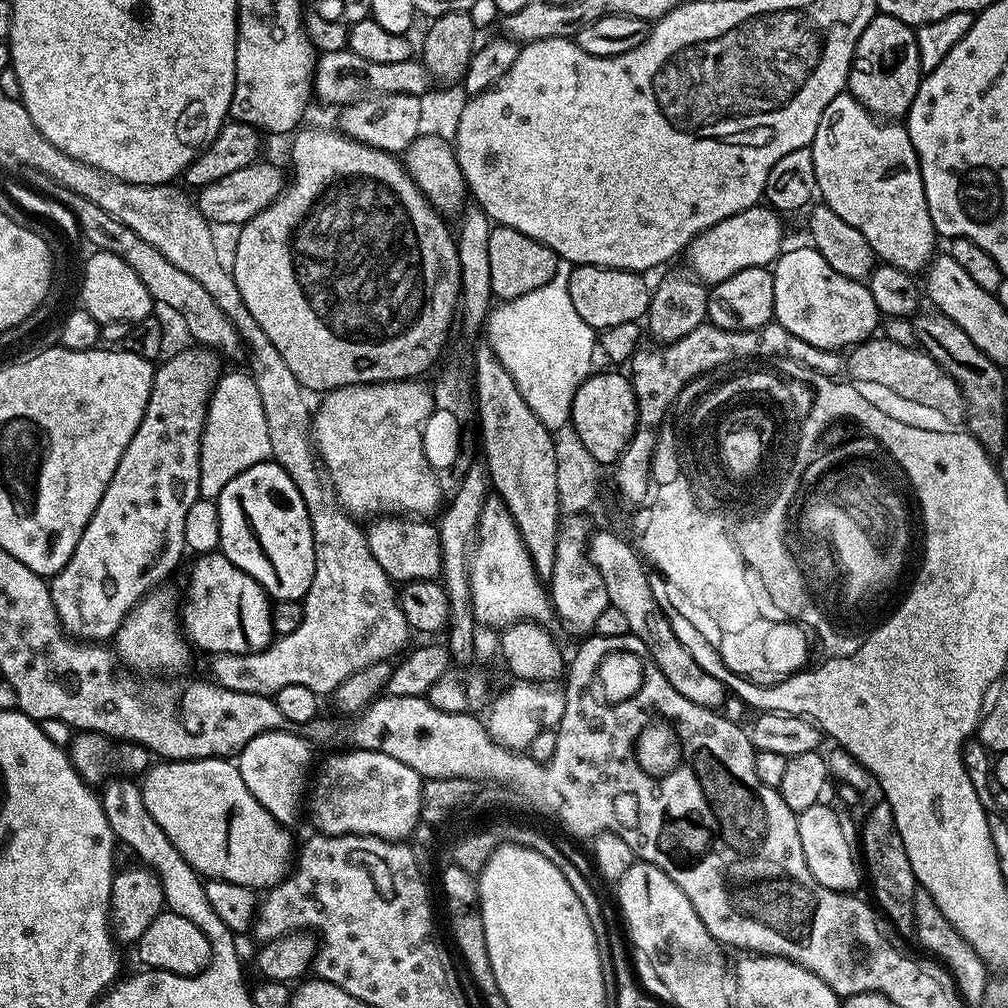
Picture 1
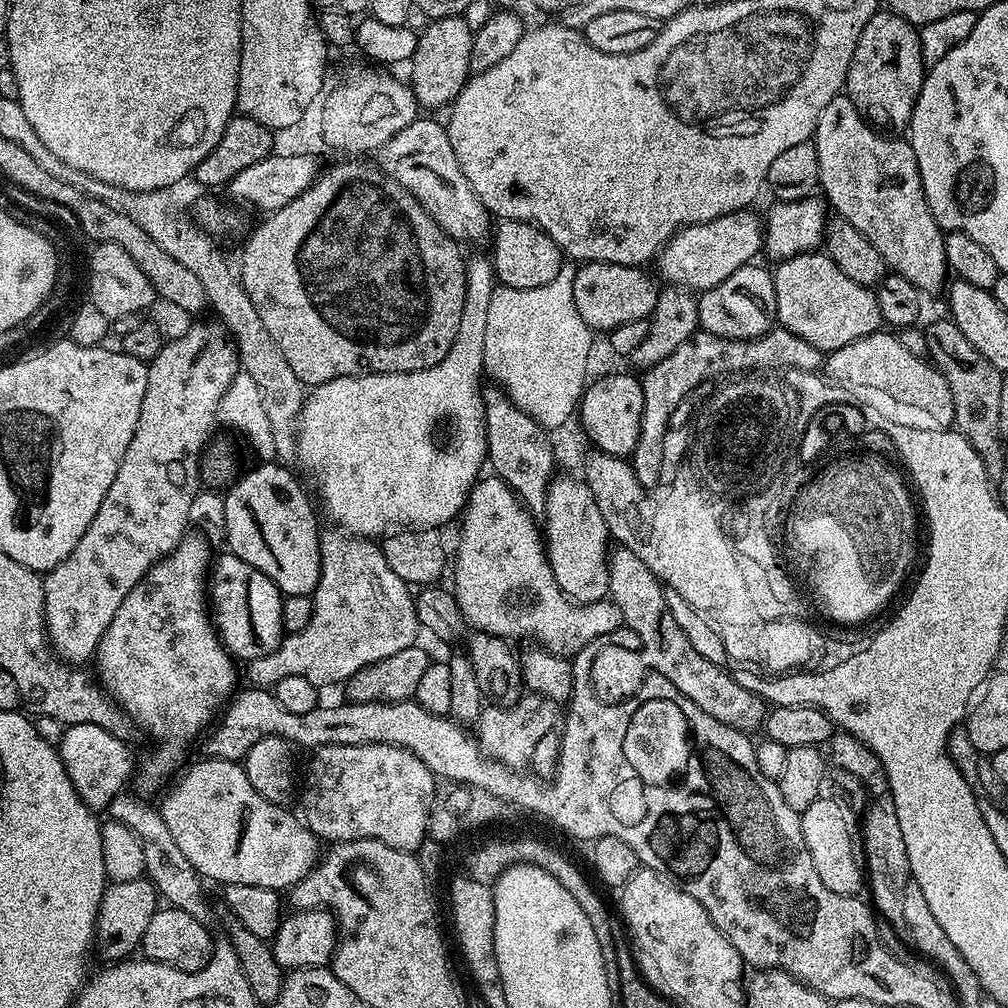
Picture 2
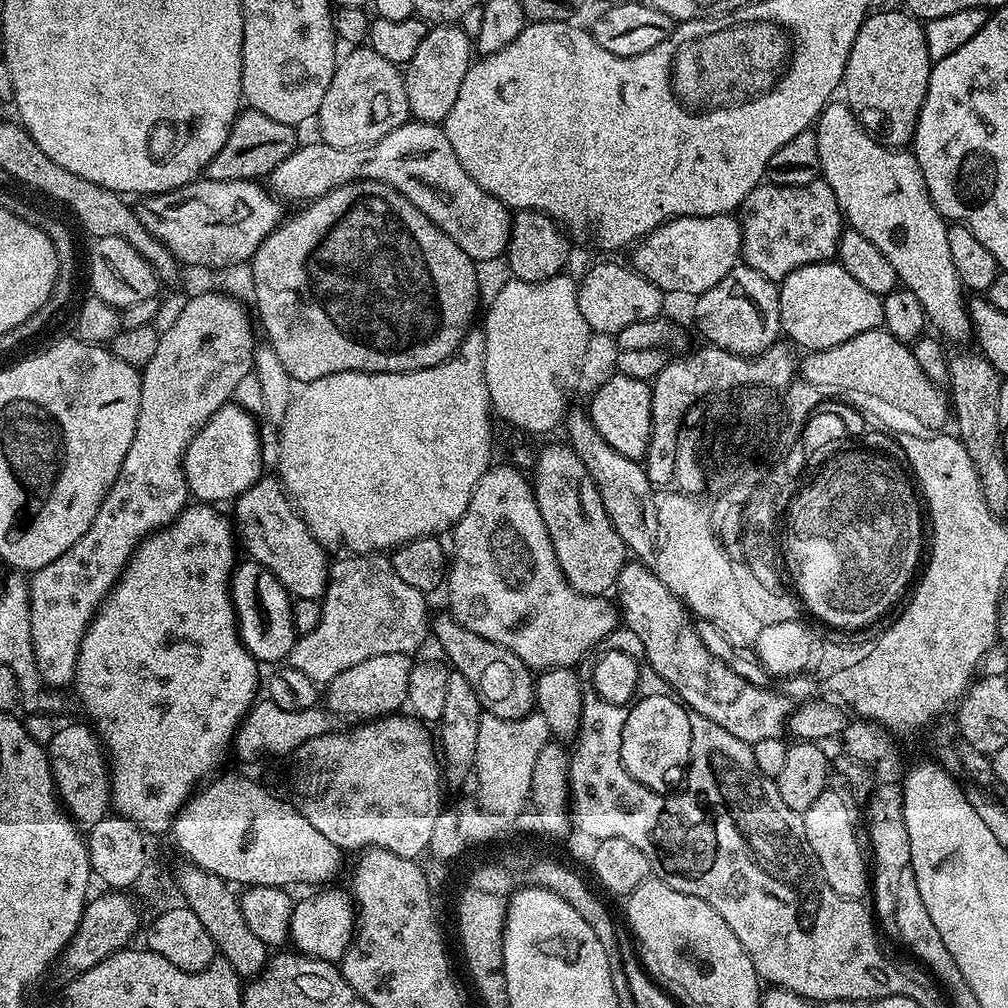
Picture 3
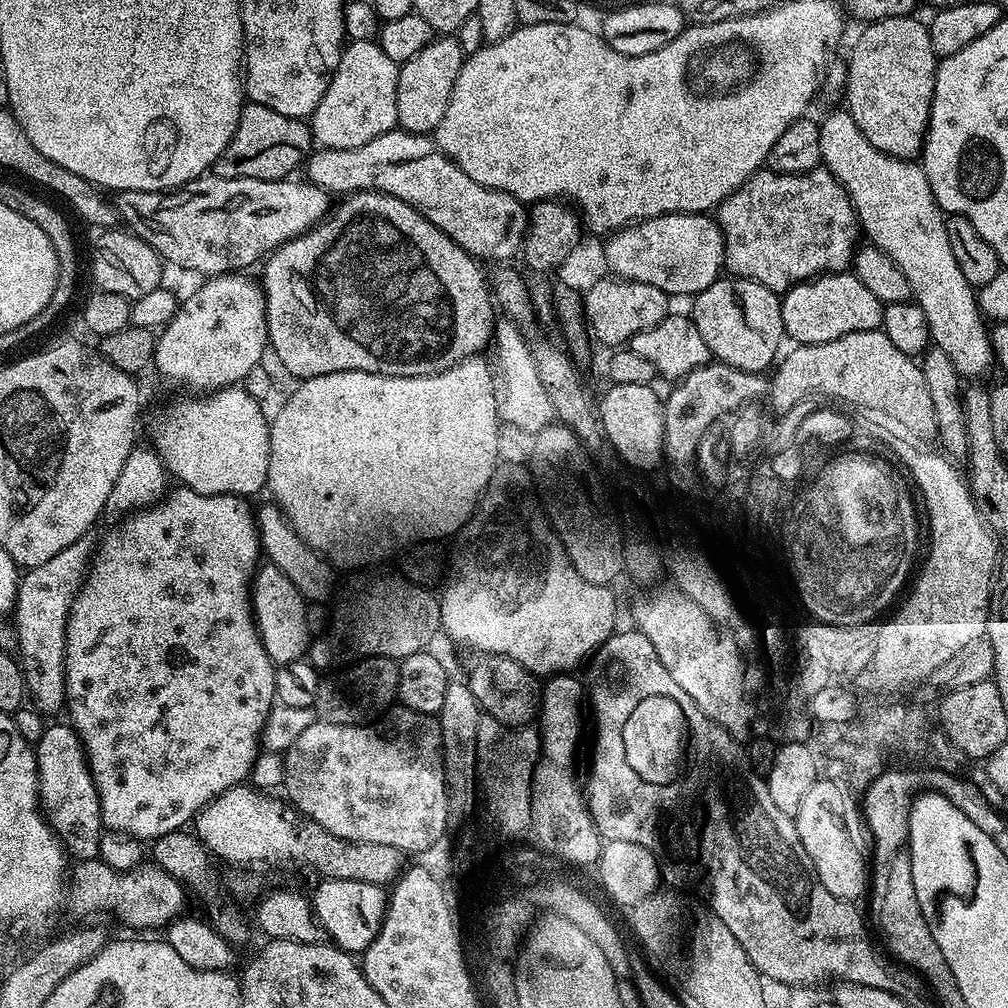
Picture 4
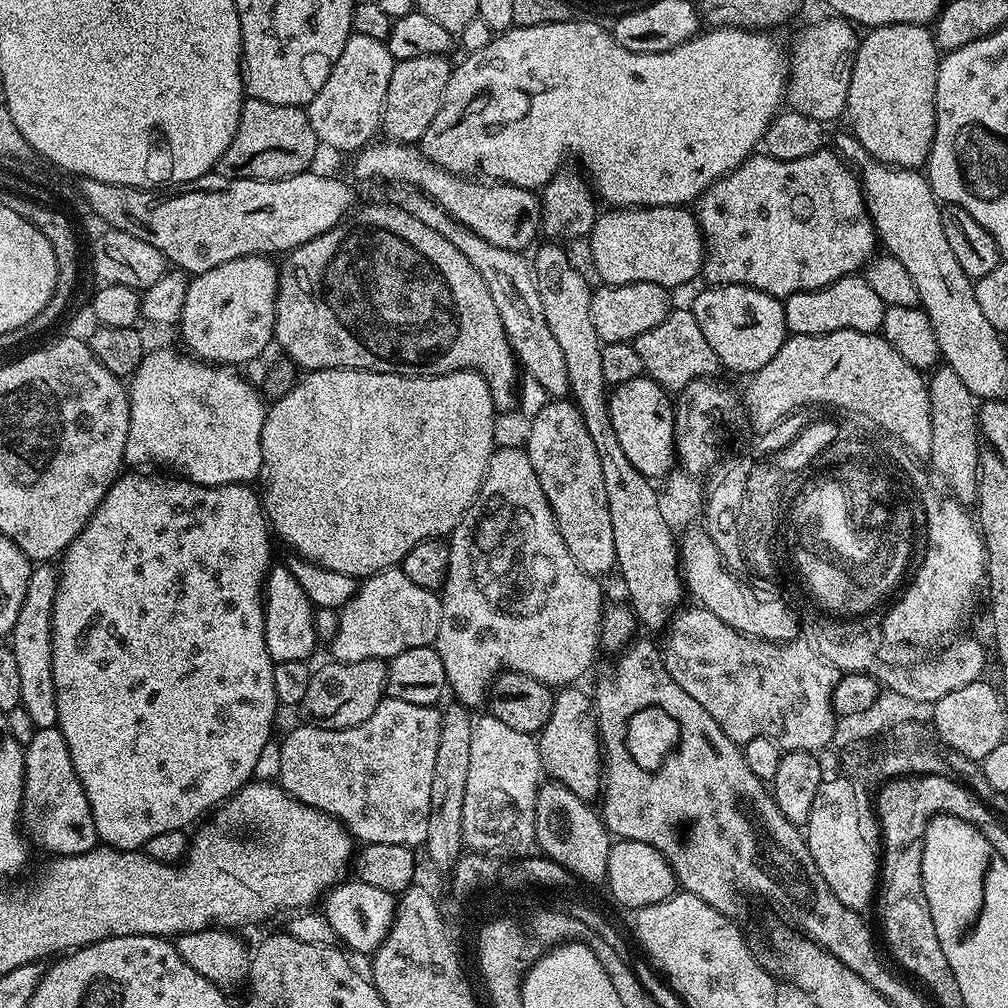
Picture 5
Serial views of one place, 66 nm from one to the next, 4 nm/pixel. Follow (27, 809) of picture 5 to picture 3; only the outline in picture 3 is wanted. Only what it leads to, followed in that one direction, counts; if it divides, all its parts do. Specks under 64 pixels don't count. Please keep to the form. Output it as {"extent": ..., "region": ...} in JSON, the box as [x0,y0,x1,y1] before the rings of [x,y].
{"extent":[46,724,111,829],"region":[[[84,724],[61,725],[46,746],[57,797],[79,827],[90,829],[111,811],[109,761],[100,736]]]}

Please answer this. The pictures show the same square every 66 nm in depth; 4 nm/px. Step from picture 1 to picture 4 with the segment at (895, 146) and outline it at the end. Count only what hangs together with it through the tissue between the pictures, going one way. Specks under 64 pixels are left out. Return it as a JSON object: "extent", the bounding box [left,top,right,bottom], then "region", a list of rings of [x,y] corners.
{"extent":[819,110,994,378],"region":[[[847,110],[830,113],[819,125],[823,167],[838,178],[852,199],[867,243],[880,248],[906,274],[912,300],[926,314],[931,343],[950,357],[961,377],[984,378],[980,376],[994,368],[990,328],[981,313],[977,289],[966,282],[966,274],[962,274],[958,258],[950,250],[946,214],[930,190],[923,167],[915,159],[899,160],[870,146]]]}

